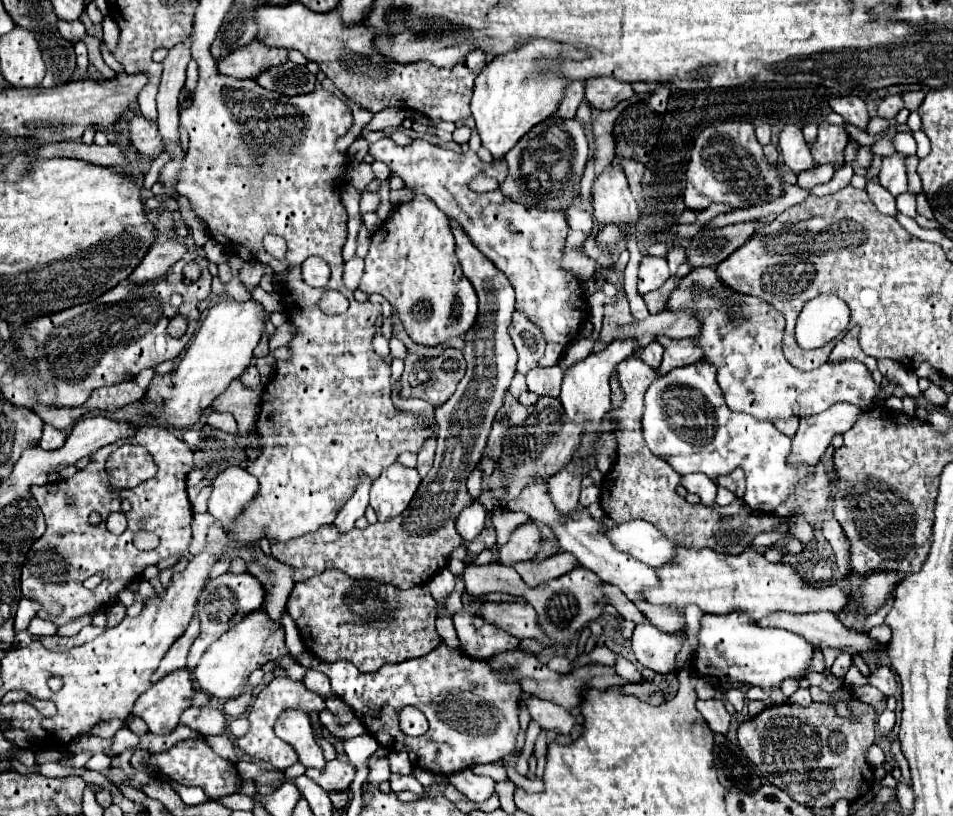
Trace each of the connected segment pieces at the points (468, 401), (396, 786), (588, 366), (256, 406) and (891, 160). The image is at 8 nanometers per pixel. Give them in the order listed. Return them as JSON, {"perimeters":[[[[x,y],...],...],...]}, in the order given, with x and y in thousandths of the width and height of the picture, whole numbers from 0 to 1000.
{"perimeters":[[[[471,268],[471,276],[486,335],[496,347],[503,364],[503,386],[496,401],[488,408],[486,435],[490,442],[490,457],[480,472],[475,487],[456,501],[456,513],[461,516],[456,567],[442,589],[429,624],[406,641],[393,641],[383,648],[373,646],[362,656],[358,656],[352,643],[345,643],[303,665],[284,665],[286,683],[307,695],[307,712],[320,712],[341,697],[358,697],[360,702],[368,702],[368,707],[389,707],[402,714],[412,714],[419,722],[431,722],[448,714],[456,702],[467,697],[473,675],[486,663],[477,651],[477,636],[496,614],[488,599],[488,589],[503,570],[513,526],[540,460],[542,430],[532,408],[540,379],[540,357],[534,342],[494,298],[482,273]]],[[[412,947],[408,960],[410,960],[410,969],[414,969],[414,972],[417,969],[433,969],[438,974],[444,974],[444,962],[433,950],[417,950],[417,947]]],[[[645,415],[633,430],[618,433],[614,440],[601,445],[593,455],[591,474],[589,474],[589,487],[587,487],[593,506],[597,511],[601,511],[605,506],[620,509],[620,513],[616,516],[616,523],[614,523],[614,531],[610,533],[610,545],[608,545],[610,560],[616,560],[622,553],[622,543],[626,540],[626,531],[622,531],[622,528],[631,518],[631,511],[641,501],[641,496],[639,496],[639,462],[641,462],[641,452],[645,447],[650,447],[654,440],[658,440],[660,435],[664,435],[666,430],[671,430],[671,428],[673,428],[673,423],[666,415]]],[[[249,464],[240,472],[238,482],[234,482],[228,491],[224,491],[224,504],[244,506],[249,513],[251,528],[263,528],[274,501],[274,482],[276,482],[274,477],[257,474]]],[[[937,188],[927,192],[924,200],[924,210],[922,210],[922,222],[924,227],[937,239],[945,239],[952,234],[952,205],[950,205],[950,195],[952,190],[948,188]]]]}

